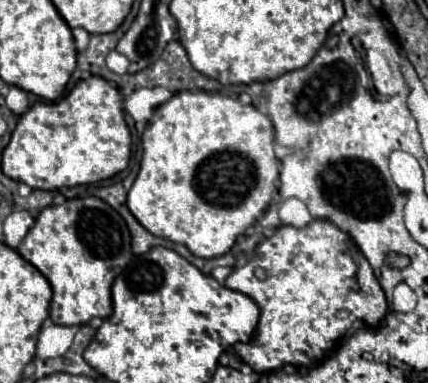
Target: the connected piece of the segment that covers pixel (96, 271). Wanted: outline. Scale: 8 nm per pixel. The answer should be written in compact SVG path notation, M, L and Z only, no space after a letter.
M71 198L59 206L43 208L17 250L53 288L49 318L55 324L79 326L95 316L111 316L113 266L127 266L131 258L131 234L125 220L101 198Z

